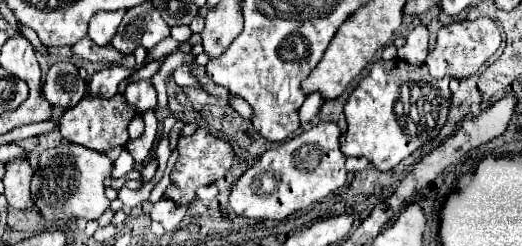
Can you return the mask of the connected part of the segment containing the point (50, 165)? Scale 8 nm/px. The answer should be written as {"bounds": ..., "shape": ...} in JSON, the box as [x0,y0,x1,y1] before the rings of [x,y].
{"bounds":[32,143,114,221],"shape":[[[66,143],[54,149],[46,149],[40,155],[40,169],[32,179],[32,201],[46,221],[84,217],[98,219],[108,207],[110,199],[104,195],[104,179],[110,177],[114,169],[108,155],[86,149],[82,145]]]}

